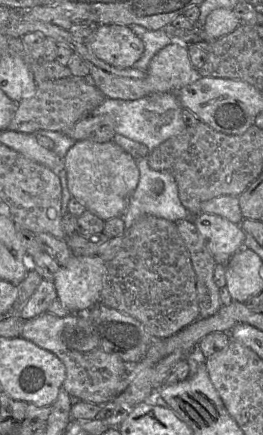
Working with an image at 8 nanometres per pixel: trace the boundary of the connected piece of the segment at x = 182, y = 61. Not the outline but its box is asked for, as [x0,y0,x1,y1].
[146,37,200,93]

